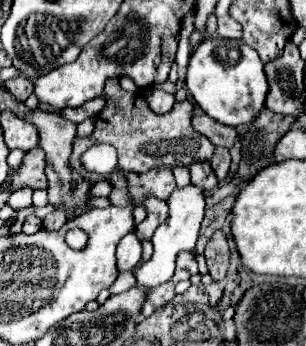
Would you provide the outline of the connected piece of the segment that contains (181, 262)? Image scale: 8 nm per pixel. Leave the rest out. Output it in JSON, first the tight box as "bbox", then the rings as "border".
{"bbox":[176,251,198,275],"border":[[[182,251],[178,254],[176,259],[177,269],[186,269],[191,275],[198,274],[197,262],[193,262],[193,257],[190,252]]]}

